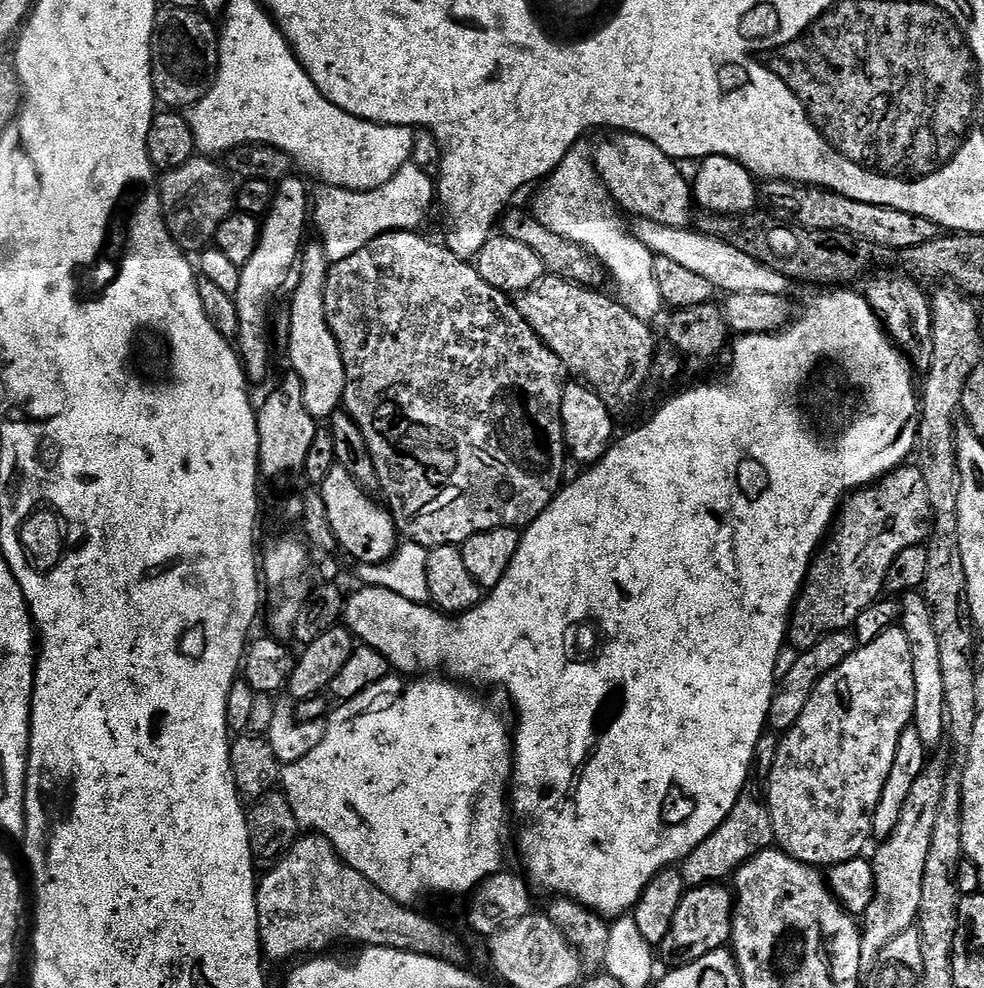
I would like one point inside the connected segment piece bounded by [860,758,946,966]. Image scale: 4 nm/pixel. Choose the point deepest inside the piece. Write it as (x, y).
(898, 866)

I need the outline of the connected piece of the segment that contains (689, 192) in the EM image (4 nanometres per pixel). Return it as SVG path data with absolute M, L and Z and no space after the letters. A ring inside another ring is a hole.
M616 134L613 137L613 140L602 141L596 152L594 148L596 173L608 189L609 197L625 213L633 212L633 217L671 228L689 227L694 209L693 185L688 176L686 178L680 173L681 165L662 154L662 150L646 138L631 134Z

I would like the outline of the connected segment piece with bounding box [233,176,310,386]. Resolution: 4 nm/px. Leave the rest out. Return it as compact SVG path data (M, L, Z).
M291 176L277 185L273 193L271 209L267 216L263 217L261 223L258 249L254 250L254 255L248 263L241 265L238 290L233 293L235 308L238 310L238 334L234 342L237 355L244 367L245 377L254 386L267 378L270 368L270 340L267 330L270 308L268 304L275 294L285 286L288 278L291 279L305 243L303 234L307 222L308 225L310 222L310 194L308 196L303 182L306 183L301 177Z

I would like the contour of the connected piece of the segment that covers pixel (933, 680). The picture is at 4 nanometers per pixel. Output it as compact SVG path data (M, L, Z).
M919 591L909 592L903 597L900 604L899 627L904 629L906 642L910 642L910 658L914 658L914 716L912 726L918 730L922 742L929 748L941 745L942 740L930 740L930 714L938 714L938 720L944 720L945 716L945 691L942 679L942 658L938 651L938 634L934 634L934 618L930 614L930 606L926 598Z

